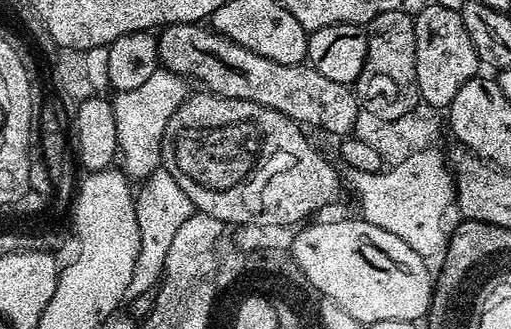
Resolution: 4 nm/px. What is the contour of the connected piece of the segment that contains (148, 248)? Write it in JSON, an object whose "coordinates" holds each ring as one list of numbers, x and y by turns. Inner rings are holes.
{"coordinates":[[165,168,155,170,141,185,142,190,136,200,134,221,138,226,138,250,133,261,132,277,126,289,129,297,140,296,161,281,167,254,176,231,196,211,184,190,174,181]]}

